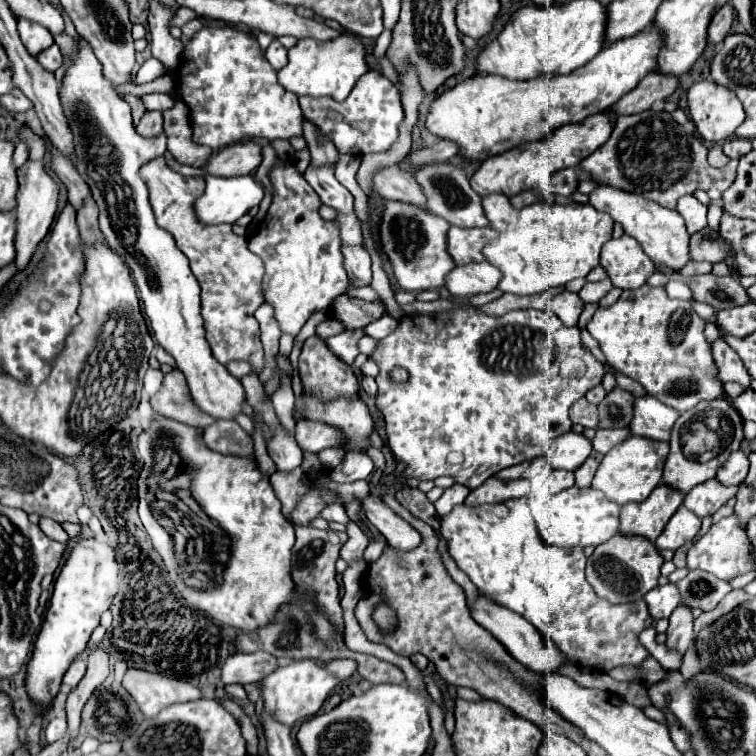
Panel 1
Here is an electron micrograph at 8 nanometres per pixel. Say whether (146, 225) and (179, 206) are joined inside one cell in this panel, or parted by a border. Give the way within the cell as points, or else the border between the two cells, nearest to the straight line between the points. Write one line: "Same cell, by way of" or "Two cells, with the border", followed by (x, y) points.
Two cells, with the border (144, 181), (149, 190), (150, 204), (152, 205), (158, 226), (167, 230), (174, 237), (176, 246), (182, 251)

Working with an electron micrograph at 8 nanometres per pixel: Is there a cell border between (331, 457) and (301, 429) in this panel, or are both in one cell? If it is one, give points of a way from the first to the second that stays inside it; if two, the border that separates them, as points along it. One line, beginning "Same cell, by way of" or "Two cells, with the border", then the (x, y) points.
Two cells, with the border (318, 455), (318, 452), (320, 452), (320, 450), (325, 450), (326, 448), (331, 447), (341, 447)

